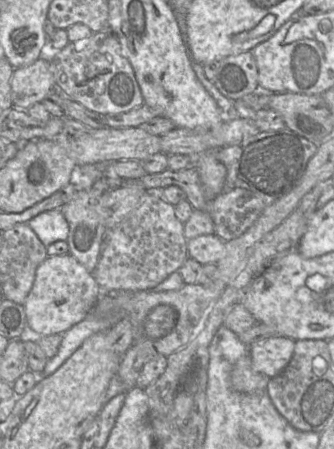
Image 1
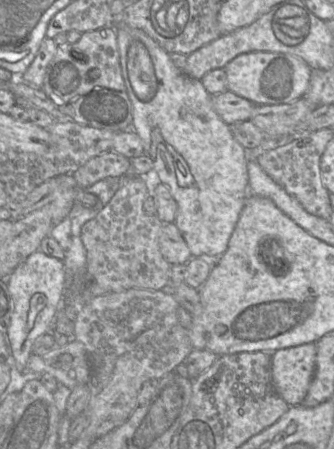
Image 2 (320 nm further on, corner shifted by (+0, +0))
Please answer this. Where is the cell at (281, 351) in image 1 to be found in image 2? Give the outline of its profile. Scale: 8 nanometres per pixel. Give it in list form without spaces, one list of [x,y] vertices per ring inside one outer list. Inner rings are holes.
[[[316,343],[276,350],[271,354],[271,377],[274,390],[288,405],[301,405],[315,366]]]

